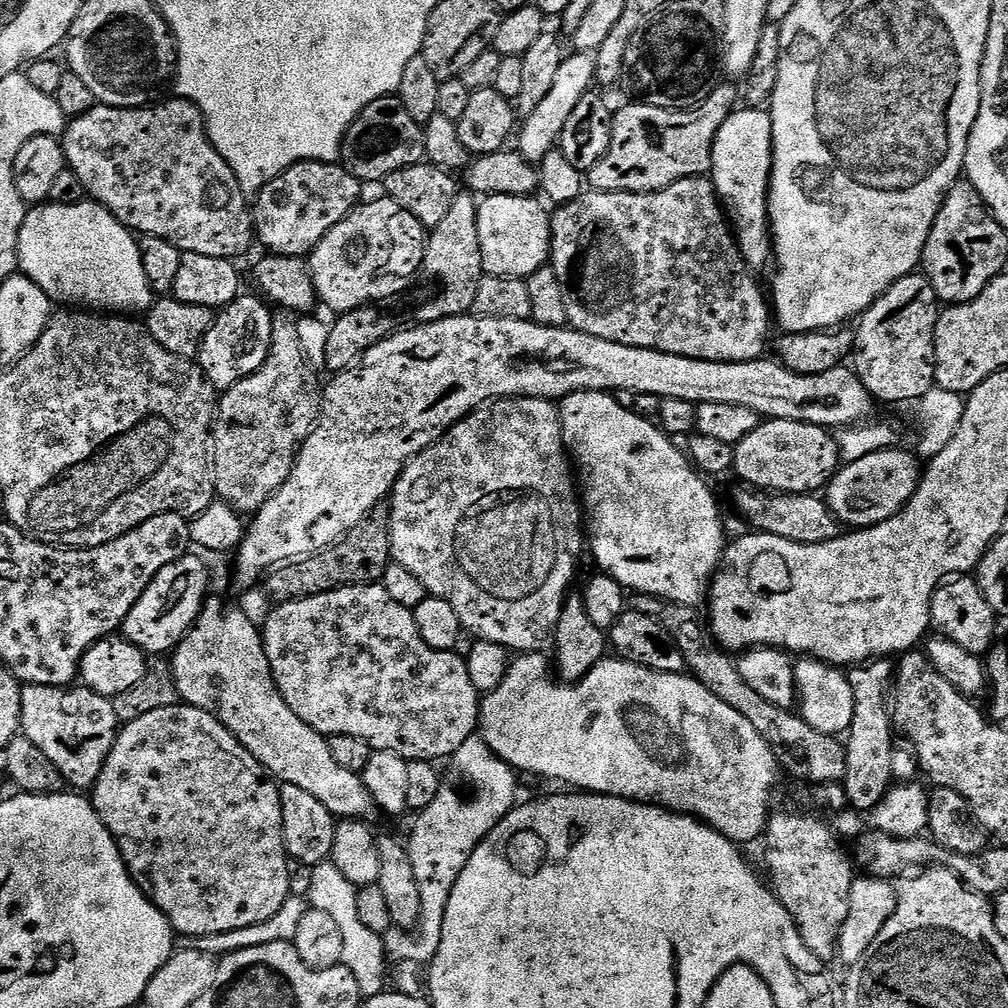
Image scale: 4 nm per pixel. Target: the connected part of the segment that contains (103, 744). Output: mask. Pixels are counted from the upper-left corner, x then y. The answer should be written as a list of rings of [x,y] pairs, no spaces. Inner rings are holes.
[[[26,684],[20,689],[20,698],[22,735],[30,738],[30,742],[38,746],[38,750],[42,750],[42,754],[46,754],[54,766],[58,766],[73,789],[91,789],[116,741],[118,723],[116,708],[112,705],[115,703],[109,697],[91,692],[83,686],[55,688]]]

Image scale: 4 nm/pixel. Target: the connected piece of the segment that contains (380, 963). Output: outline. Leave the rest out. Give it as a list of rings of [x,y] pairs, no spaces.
[[[331,862],[320,863],[311,869],[312,881],[306,891],[307,903],[322,914],[330,914],[332,921],[338,926],[342,934],[342,956],[340,964],[358,981],[361,997],[377,996],[385,991],[384,971],[390,967],[388,956],[384,953],[384,938],[381,933],[370,930],[358,918],[358,898],[356,887],[342,875],[342,870]]]

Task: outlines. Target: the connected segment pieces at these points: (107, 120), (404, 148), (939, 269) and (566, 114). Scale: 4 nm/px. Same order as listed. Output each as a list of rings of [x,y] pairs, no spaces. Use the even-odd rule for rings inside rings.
[[[171,99],[165,104],[153,103],[138,108],[112,108],[100,104],[80,116],[71,117],[62,133],[67,167],[77,176],[85,193],[133,233],[162,238],[180,253],[236,258],[254,240],[250,204],[244,201],[246,193],[240,189],[234,170],[230,170],[222,154],[218,154],[208,140],[204,119],[195,104],[190,100]]]
[[[395,95],[383,96],[374,102],[370,102],[370,106],[366,106],[354,118],[354,122],[348,127],[348,133],[344,135],[344,141],[340,143],[340,155],[338,157],[339,167],[351,174],[356,180],[363,182],[365,185],[374,185],[381,182],[388,174],[394,171],[402,170],[406,167],[414,167],[425,159],[422,147],[421,137],[418,135],[417,121],[413,120]]]
[[[957,182],[948,187],[936,217],[932,222],[932,229],[928,231],[924,252],[920,255],[922,275],[928,279],[934,290],[937,301],[941,305],[969,304],[982,292],[996,276],[1005,271],[1004,268],[1004,236],[1006,229],[999,224],[991,212],[980,203],[980,198],[967,182]]]
[[[588,54],[571,55],[565,55],[561,59],[558,72],[554,74],[554,80],[549,86],[548,92],[541,98],[531,114],[523,117],[524,125],[522,123],[519,125],[520,145],[518,145],[518,151],[529,162],[541,161],[545,153],[557,147],[562,126],[566,122],[566,118],[570,118],[570,110],[574,110],[574,106],[578,106],[581,98],[593,87],[596,75],[593,57]]]

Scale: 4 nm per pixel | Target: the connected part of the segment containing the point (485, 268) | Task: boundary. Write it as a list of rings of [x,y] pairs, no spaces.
[[[490,195],[476,206],[476,243],[480,250],[483,275],[502,278],[527,278],[543,267],[546,256],[546,214],[535,197]]]

